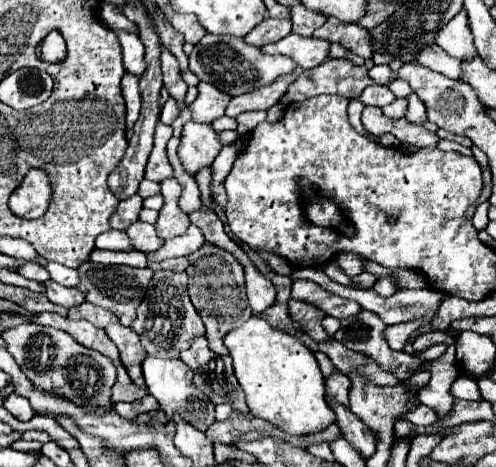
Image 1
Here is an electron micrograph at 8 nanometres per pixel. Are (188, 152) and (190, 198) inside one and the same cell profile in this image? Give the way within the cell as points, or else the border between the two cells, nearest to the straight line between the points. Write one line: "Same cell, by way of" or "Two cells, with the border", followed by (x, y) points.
Two cells, with the border (180, 138), (180, 145), (178, 146), (179, 159), (181, 160), (181, 163), (183, 164), (185, 171), (188, 171), (189, 175), (195, 176)

